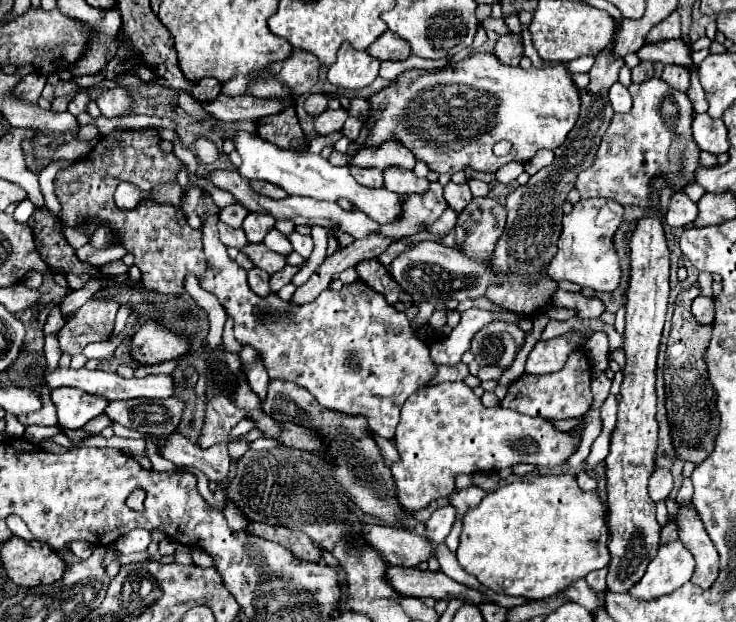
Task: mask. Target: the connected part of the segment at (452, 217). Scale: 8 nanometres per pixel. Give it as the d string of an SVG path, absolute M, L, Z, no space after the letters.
M447 206L447 208L445 208L445 212L441 214L441 218L439 218L433 226L427 226L427 230L429 230L429 232L433 232L433 234L447 234L447 232L451 232L451 230L453 230L455 220L457 220L457 214Z

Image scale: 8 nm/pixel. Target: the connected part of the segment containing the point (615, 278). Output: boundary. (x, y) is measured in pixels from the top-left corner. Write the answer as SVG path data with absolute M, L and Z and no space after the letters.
M587 198L579 200L569 214L565 214L563 220L563 232L559 238L559 252L551 260L549 266L543 268L541 274L533 274L527 278L529 284L541 280L543 276L549 276L555 282L569 280L585 288L593 288L597 292L613 292L619 286L621 278L621 266L619 258L615 254L615 248L611 244L611 238L621 224L623 208L621 204L607 200L607 198Z

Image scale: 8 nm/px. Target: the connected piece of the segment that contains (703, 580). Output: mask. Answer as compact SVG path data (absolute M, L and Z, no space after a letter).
M693 504L679 506L677 528L679 528L679 540L695 558L695 572L691 582L701 588L709 588L713 584L713 578L717 578L719 556Z

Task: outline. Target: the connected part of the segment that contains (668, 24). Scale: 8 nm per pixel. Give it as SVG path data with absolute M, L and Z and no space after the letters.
M673 12L669 14L669 18L653 26L651 34L647 36L647 42L659 42L659 40L669 40L669 38L679 38L679 36L681 36L681 22L679 22L679 14Z

